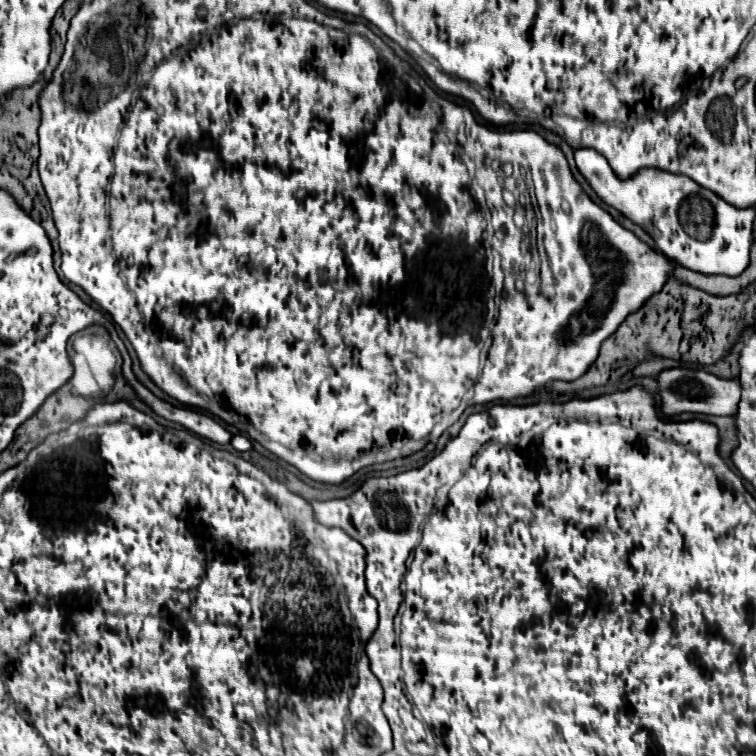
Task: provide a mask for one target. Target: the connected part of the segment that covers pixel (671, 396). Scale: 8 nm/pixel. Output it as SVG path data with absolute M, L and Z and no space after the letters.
M668 368L656 376L662 414L674 416L680 412L702 412L702 414L718 414L732 416L740 402L740 384L738 380L722 380L706 370L690 370L690 368Z

